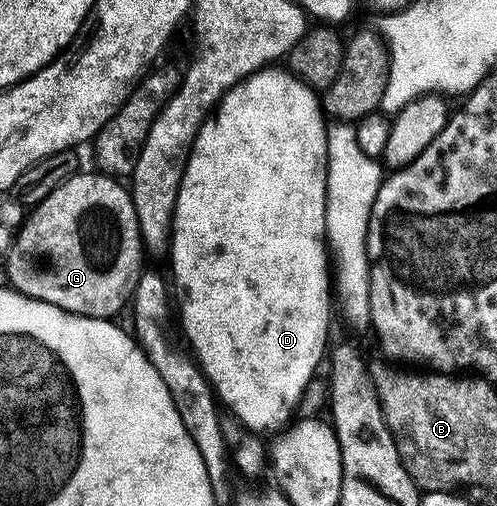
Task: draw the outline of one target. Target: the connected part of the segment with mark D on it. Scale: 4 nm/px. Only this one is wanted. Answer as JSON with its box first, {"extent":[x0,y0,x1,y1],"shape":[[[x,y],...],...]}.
{"extent":[168,66,332,433],"shape":[[[267,66],[261,72],[254,72],[247,78],[242,80],[236,86],[232,86],[222,95],[222,101],[218,104],[216,111],[208,119],[202,123],[201,130],[198,131],[198,137],[194,140],[194,144],[190,147],[190,157],[186,163],[186,169],[182,175],[182,181],[178,187],[178,197],[176,198],[176,206],[174,207],[174,223],[172,225],[172,235],[170,237],[170,246],[168,255],[170,255],[170,264],[174,267],[174,280],[178,283],[178,288],[182,291],[182,328],[186,331],[186,340],[190,343],[189,351],[192,353],[193,359],[196,361],[203,375],[209,380],[213,394],[221,403],[226,403],[228,407],[234,411],[233,419],[241,424],[243,428],[255,433],[274,432],[277,428],[285,429],[286,423],[290,420],[290,415],[294,412],[294,407],[302,400],[302,395],[306,392],[306,387],[314,380],[314,375],[318,372],[318,367],[323,367],[324,357],[328,352],[328,343],[326,339],[330,336],[330,302],[332,306],[332,273],[331,263],[328,259],[326,232],[325,232],[325,202],[326,202],[326,169],[328,164],[328,146],[326,145],[326,133],[328,127],[327,117],[322,111],[320,96],[315,89],[309,84],[305,84],[299,80],[293,72],[283,70],[281,72],[278,66]]]}

